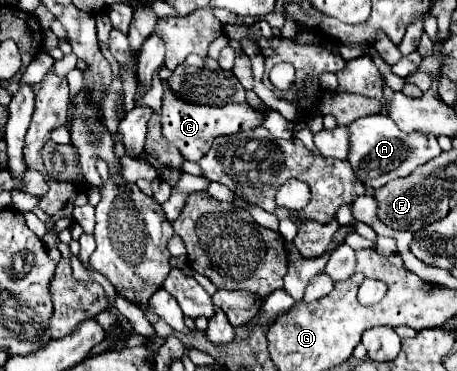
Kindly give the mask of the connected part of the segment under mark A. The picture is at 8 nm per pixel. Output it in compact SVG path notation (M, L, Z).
M383 113L355 119L351 125L347 125L347 131L351 133L351 149L347 161L351 163L355 175L365 179L373 189L379 189L397 177L407 177L415 167L441 153L441 147L433 135L425 137L423 133L403 133L397 129L395 121Z

